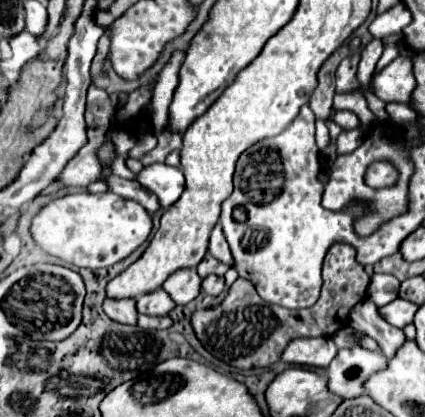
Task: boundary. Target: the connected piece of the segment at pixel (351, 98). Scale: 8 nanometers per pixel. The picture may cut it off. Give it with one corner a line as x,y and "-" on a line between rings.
360,90
350,92
350,94
336,94
332,108
334,110
350,110
350,112
354,112
364,126
368,126
368,124
372,124
376,120
376,116
368,110
368,104
366,104

